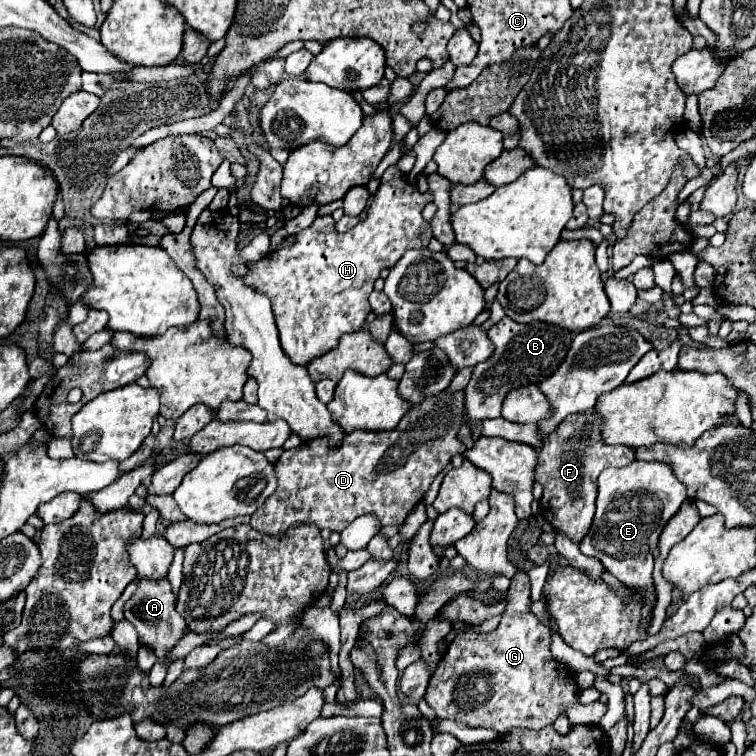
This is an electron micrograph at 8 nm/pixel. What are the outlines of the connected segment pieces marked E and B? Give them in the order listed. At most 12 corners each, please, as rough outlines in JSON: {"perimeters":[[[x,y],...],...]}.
{"perimeters":[[[663,462],[599,476],[579,542],[655,608],[653,550],[687,500]],[[503,316],[465,388],[471,420],[499,418],[513,388],[565,360],[573,332]]]}

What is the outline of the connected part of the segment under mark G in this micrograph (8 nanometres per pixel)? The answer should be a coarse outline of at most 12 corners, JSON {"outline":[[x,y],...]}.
{"outline":[[529,576],[491,634],[459,632],[425,694],[443,720],[541,730],[579,704],[529,610]]}

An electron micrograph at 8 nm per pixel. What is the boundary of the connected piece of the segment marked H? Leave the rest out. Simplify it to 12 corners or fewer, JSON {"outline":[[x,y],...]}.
{"outline":[[385,170],[363,220],[317,216],[251,266],[307,366],[357,332],[383,268],[427,248],[421,194]]}

